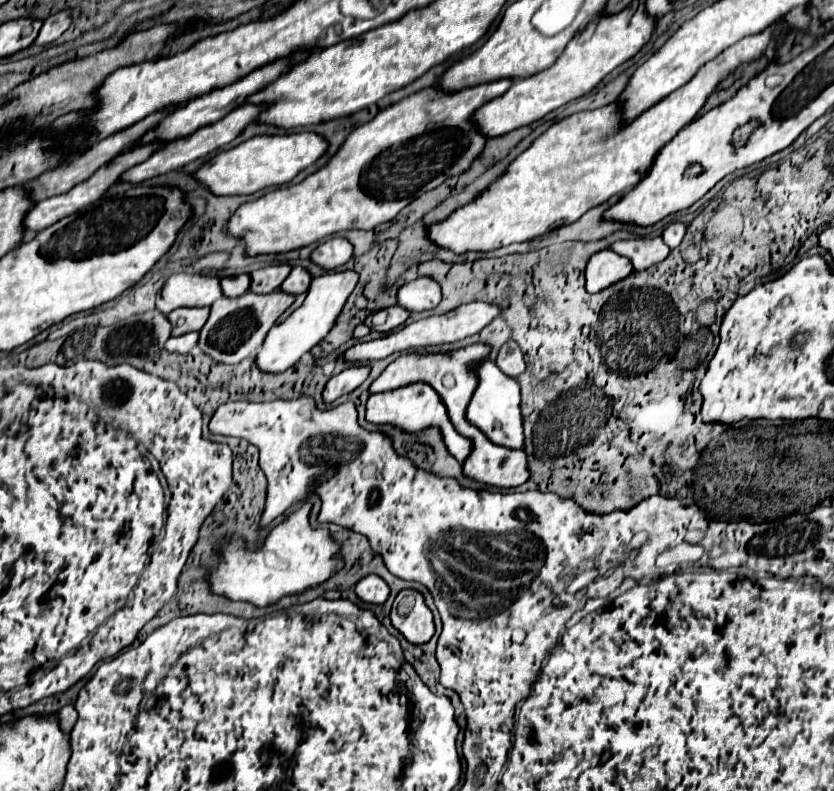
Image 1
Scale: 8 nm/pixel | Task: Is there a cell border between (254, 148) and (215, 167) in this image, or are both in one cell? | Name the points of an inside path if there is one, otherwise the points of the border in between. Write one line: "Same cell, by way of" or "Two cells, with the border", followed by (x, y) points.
Same cell, by way of (233, 155)

